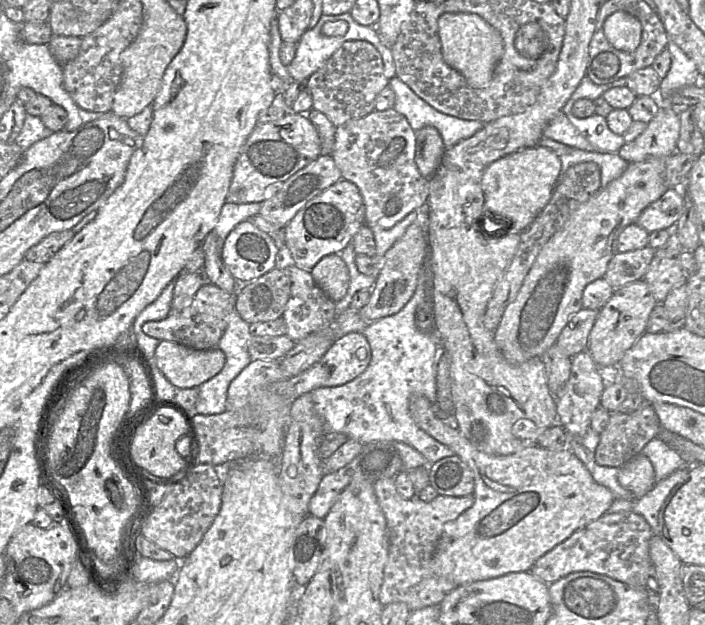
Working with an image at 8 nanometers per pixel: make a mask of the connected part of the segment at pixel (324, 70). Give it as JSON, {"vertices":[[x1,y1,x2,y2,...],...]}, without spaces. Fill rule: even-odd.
{"vertices":[[364,40,343,43,326,64,306,81,313,109,325,114,335,127,375,111,376,97,387,86,389,79,384,74,380,53,370,42]]}

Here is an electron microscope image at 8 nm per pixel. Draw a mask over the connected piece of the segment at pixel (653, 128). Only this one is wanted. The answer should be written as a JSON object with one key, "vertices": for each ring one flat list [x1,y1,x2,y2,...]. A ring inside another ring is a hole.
{"vertices":[[661,104,646,130,635,140,625,143,617,154,625,161,642,162,654,157,668,157,677,151,680,135,679,111]]}

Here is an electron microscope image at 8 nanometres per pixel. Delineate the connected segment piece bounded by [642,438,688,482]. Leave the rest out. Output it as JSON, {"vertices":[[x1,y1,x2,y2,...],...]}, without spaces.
{"vertices":[[653,438,643,448,642,453,651,461,656,482,668,477,678,469,687,467,684,461,674,449,670,448,659,438]]}

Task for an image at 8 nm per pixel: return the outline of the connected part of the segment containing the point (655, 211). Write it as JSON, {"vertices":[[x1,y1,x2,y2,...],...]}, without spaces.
{"vertices":[[670,187,656,201,646,207,636,223,648,233,655,230,667,229,676,223,684,208,684,189]]}

